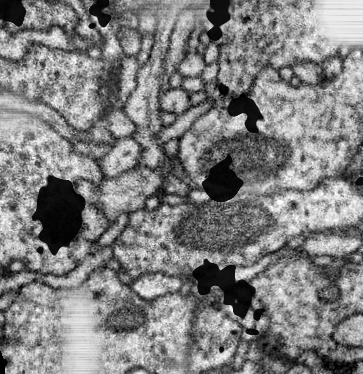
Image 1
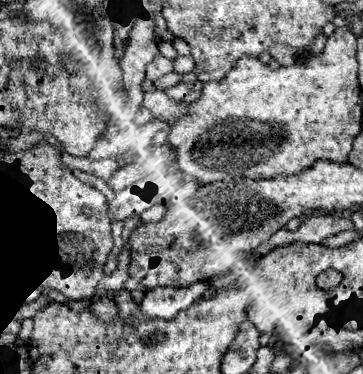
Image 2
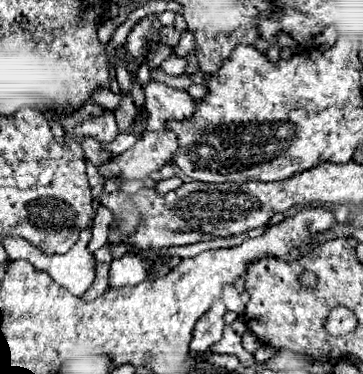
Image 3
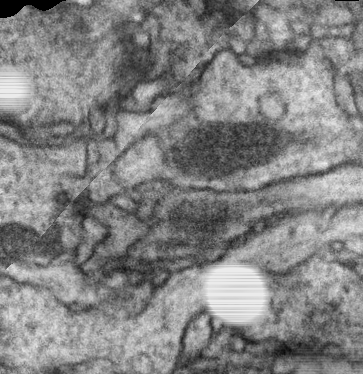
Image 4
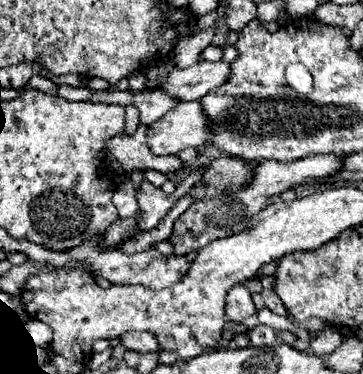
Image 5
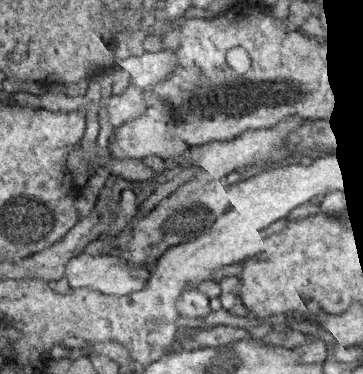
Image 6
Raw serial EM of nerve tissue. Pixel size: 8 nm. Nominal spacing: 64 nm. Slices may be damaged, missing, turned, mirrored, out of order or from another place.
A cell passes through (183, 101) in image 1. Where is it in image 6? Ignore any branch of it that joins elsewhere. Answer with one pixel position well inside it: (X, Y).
(144, 73)

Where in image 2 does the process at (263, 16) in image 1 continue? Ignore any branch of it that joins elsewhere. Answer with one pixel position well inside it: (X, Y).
(226, 20)

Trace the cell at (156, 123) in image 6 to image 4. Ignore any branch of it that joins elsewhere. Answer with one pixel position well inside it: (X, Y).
(143, 162)

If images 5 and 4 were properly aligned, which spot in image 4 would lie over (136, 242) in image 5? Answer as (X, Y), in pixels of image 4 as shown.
(103, 266)

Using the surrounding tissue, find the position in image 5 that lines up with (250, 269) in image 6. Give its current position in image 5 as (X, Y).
(287, 269)

